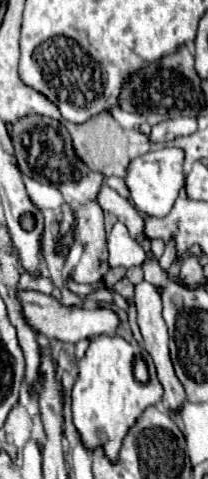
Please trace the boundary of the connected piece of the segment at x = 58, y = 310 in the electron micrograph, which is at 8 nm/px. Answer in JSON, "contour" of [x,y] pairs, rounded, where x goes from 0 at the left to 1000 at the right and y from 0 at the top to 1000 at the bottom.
{"contour":[[[91,605],[91,626],[111,626],[111,660],[130,660],[130,676],[149,676],[149,685],[168,685],[188,701],[274,706],[274,710],[361,718],[428,701],[543,697],[553,685],[572,681],[553,651],[514,643],[438,643],[438,647],[428,643],[313,643],[255,618],[216,618],[168,605]]]}

